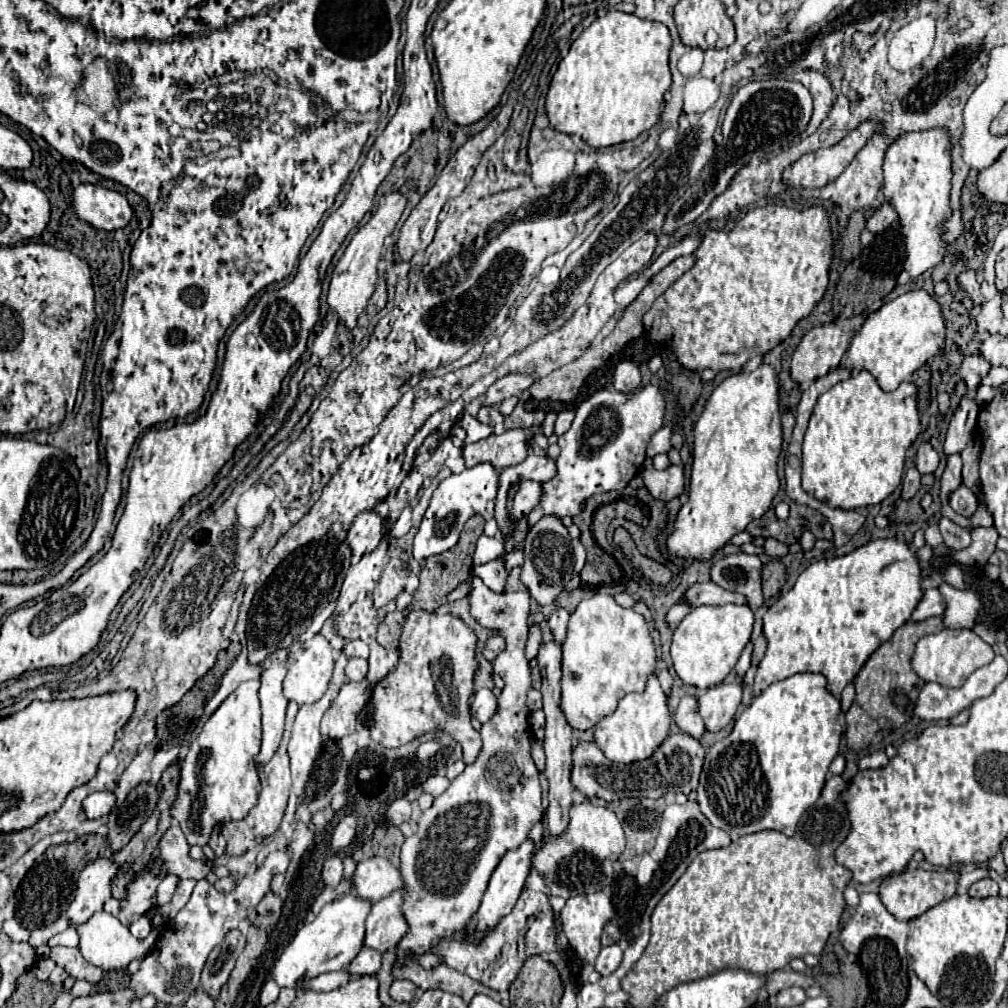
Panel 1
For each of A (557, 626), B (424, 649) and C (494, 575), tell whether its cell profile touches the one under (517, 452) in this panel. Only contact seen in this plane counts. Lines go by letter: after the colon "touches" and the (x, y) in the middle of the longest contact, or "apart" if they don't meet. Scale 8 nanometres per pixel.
A: apart
B: apart
C: apart

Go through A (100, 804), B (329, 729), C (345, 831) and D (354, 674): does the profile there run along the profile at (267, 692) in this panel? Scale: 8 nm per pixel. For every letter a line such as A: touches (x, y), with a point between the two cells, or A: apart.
A: apart
B: apart
C: apart
D: apart

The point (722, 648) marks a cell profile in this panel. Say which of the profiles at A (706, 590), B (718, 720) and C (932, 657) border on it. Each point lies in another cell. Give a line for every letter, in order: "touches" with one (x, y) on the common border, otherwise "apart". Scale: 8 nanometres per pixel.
A: touches (720, 605)
B: touches (711, 686)
C: apart

